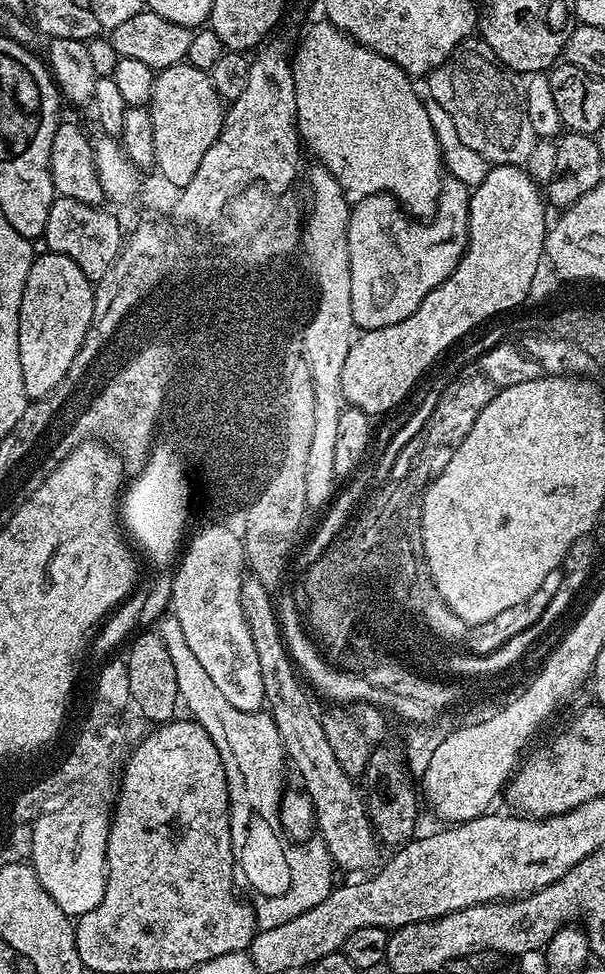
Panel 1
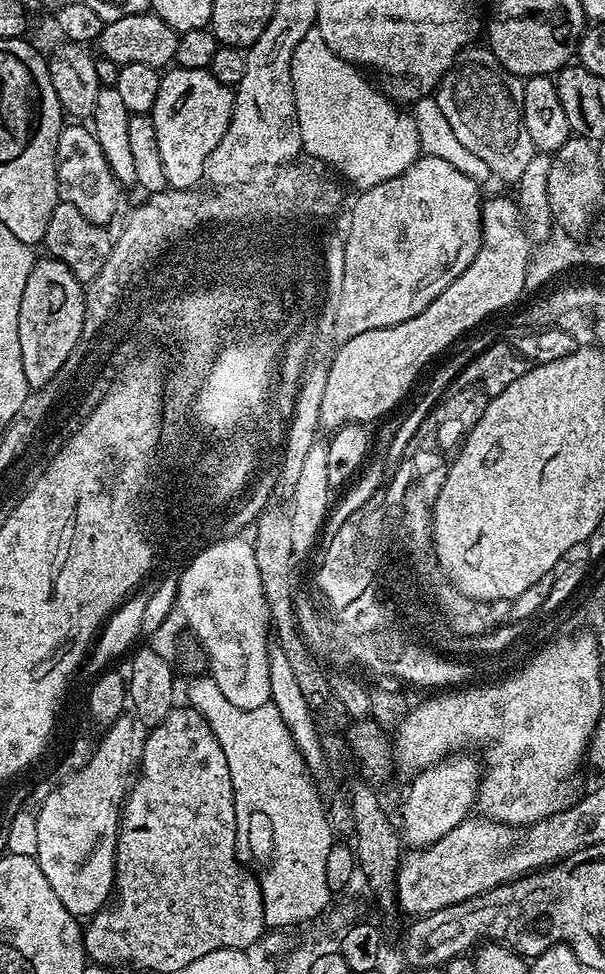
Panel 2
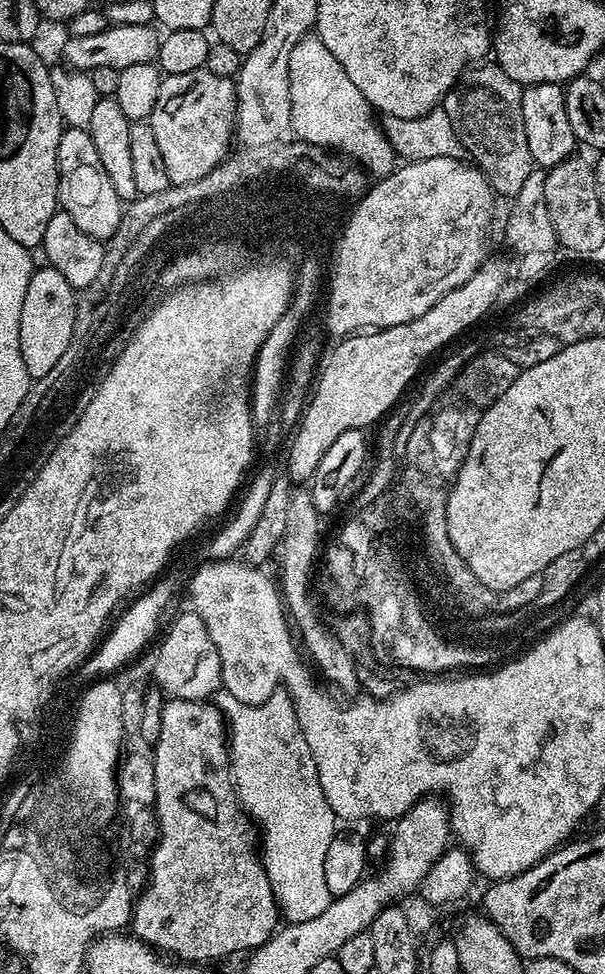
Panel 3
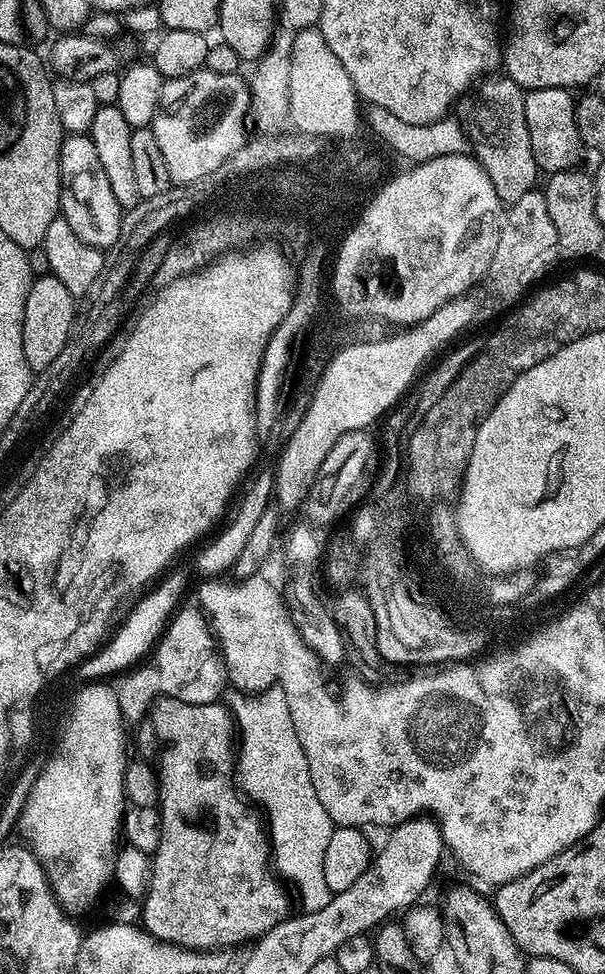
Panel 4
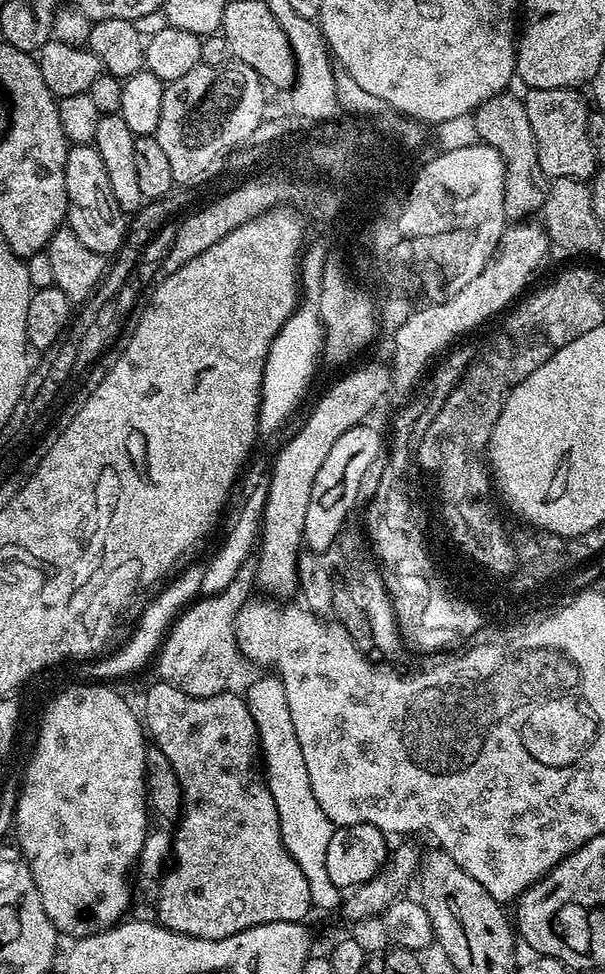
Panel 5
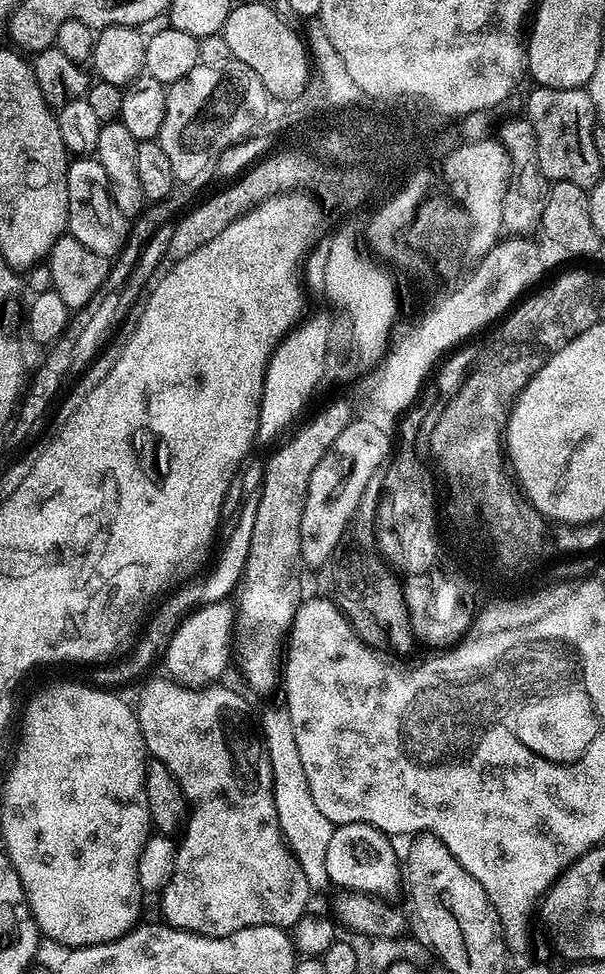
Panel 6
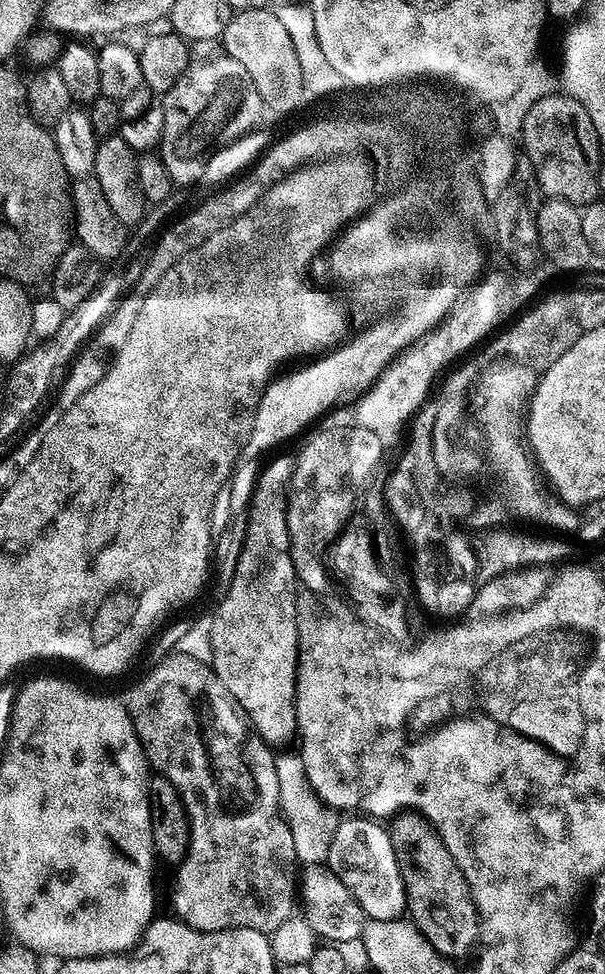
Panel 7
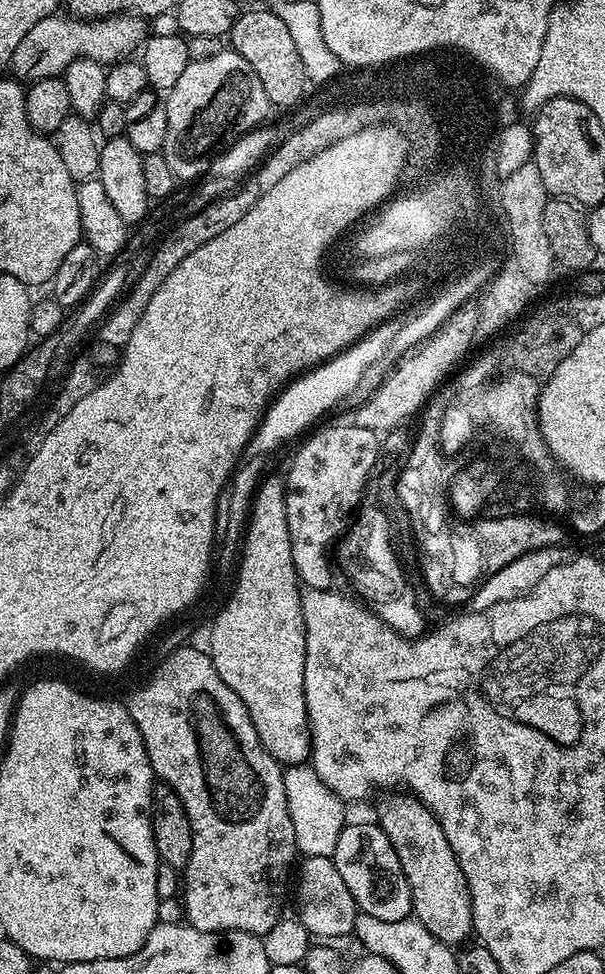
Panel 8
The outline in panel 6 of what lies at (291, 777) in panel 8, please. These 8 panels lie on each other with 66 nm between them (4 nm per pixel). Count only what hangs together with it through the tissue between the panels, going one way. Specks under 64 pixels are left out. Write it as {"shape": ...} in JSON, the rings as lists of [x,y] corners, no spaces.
{"shape":[[[287,711],[268,712],[264,716],[264,747],[268,749],[270,766],[272,767],[272,789],[274,790],[274,806],[278,810],[278,822],[288,843],[288,849],[298,858],[298,866],[302,866],[302,874],[306,874],[313,889],[329,887],[330,881],[326,872],[326,850],[329,847],[334,826],[318,806],[314,806],[314,798],[310,794],[310,782],[306,778],[306,770],[302,770],[302,758],[298,754],[298,742],[294,742],[294,730],[288,721]]]}

